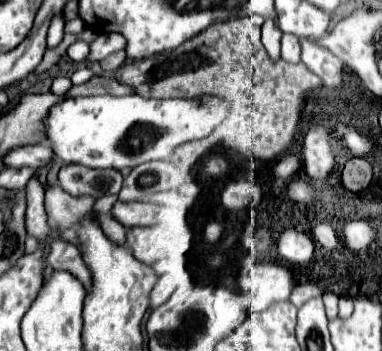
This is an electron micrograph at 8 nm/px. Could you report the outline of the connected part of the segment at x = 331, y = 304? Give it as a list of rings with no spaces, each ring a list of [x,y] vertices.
[[[325,293],[323,295],[323,303],[325,303],[325,309],[327,309],[327,317],[329,319],[335,319],[337,317],[337,301],[339,301],[339,297],[335,293]]]

